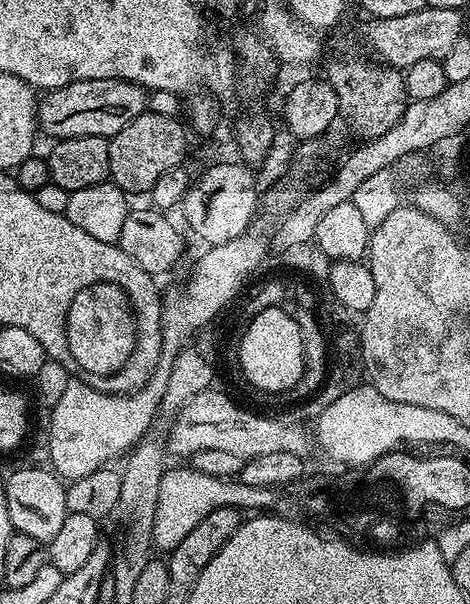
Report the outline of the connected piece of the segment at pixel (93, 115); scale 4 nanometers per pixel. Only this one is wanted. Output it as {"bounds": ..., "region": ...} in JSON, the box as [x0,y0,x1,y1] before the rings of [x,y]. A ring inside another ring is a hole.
{"bounds":[37,79,148,140],"region":[[[94,79],[77,81],[73,85],[59,87],[46,92],[38,100],[39,117],[37,127],[40,132],[52,135],[52,140],[69,137],[89,137],[101,135],[110,137],[121,133],[129,121],[147,111],[148,92],[124,79]]]}

